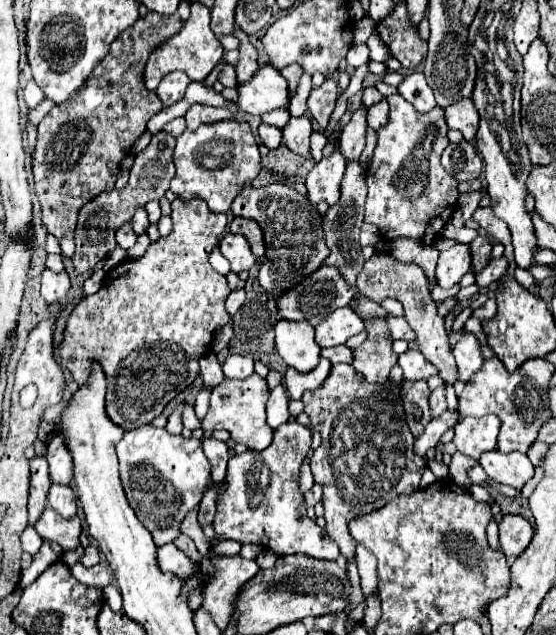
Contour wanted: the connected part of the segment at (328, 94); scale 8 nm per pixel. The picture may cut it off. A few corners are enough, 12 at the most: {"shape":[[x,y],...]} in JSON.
{"shape":[[334,79],[312,89],[308,111],[322,129],[334,111]]}

